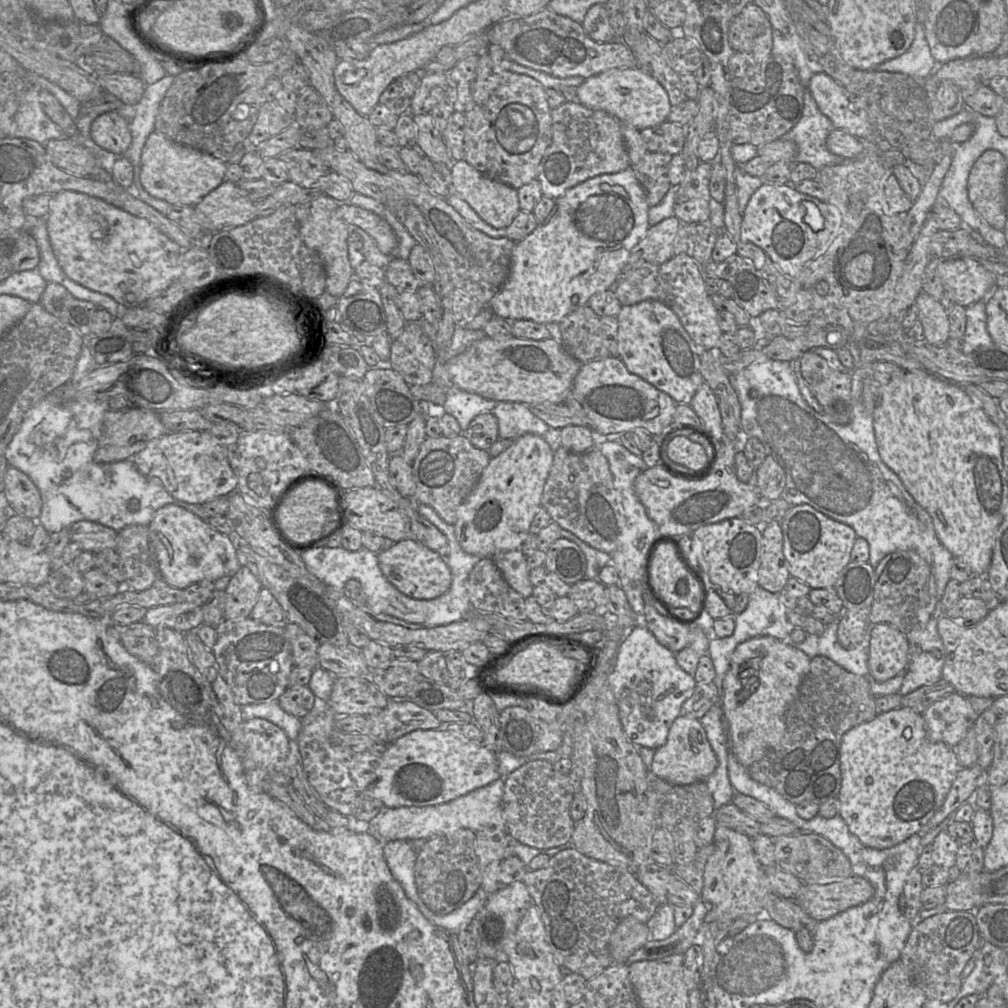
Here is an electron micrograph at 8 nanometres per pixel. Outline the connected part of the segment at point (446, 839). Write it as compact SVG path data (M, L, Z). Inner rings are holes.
M459 829L425 841L411 841L417 853L415 884L425 906L436 914L448 914L461 907L481 888L482 876L475 853L476 832Z

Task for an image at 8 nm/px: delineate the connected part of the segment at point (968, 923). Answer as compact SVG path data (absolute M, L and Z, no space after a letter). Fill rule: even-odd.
M946 911L917 924L901 951L900 960L914 986L928 999L952 1001L962 985L961 972L982 943L975 911Z

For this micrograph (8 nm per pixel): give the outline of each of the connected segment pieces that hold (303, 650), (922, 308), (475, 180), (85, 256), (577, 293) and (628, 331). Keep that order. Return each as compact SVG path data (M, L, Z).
M288 622L284 628L286 637L292 647L294 666L306 667L312 670L319 667L319 643L293 622Z
M921 292L915 305L918 308L918 319L923 325L924 340L935 346L945 345L949 339L950 324L947 311L940 301Z
M465 160L452 163L451 175L451 191L465 200L492 227L506 229L520 212L517 189L485 176Z
M75 191L51 196L46 216L49 242L58 264L72 281L106 294L124 307L139 307L178 281L183 249L147 219Z
M632 168L595 176L568 189L556 199L548 218L516 243L507 280L489 303L491 311L508 321L531 320L546 325L559 323L569 313L586 306L592 295L609 290L616 283L632 249L645 237L650 227L649 208L645 191Z
M645 300L622 306L618 320L618 357L627 369L667 393L678 404L688 404L704 383L700 368L700 347L684 329L679 317L666 304Z

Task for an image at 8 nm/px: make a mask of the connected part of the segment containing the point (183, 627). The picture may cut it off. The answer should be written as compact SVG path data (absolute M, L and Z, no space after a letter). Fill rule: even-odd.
M178 602L147 609L142 621L153 628L164 626L187 633L203 624L203 612L200 606Z

